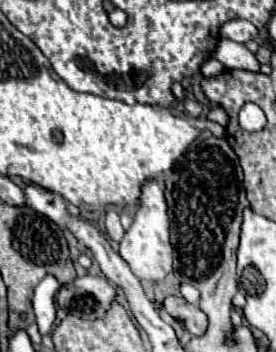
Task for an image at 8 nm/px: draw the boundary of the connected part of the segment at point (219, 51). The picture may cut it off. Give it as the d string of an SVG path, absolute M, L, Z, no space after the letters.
M220 39L216 51L212 53L226 69L244 69L244 71L260 71L260 63L254 57L254 53L248 51L246 45L230 41L230 39Z

